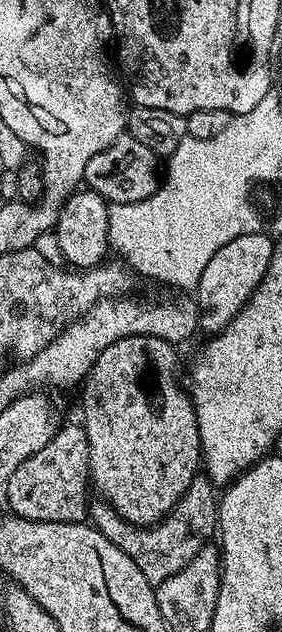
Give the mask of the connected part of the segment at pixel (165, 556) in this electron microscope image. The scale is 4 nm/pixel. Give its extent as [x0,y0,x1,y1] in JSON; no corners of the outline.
[90,474,217,586]

